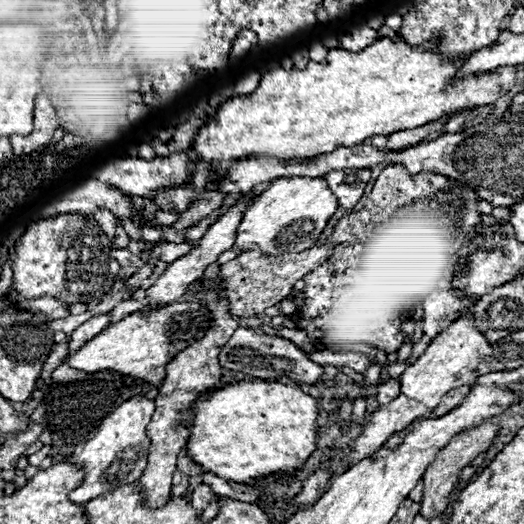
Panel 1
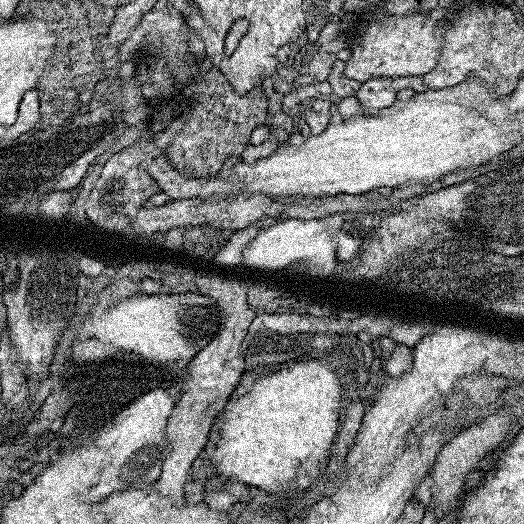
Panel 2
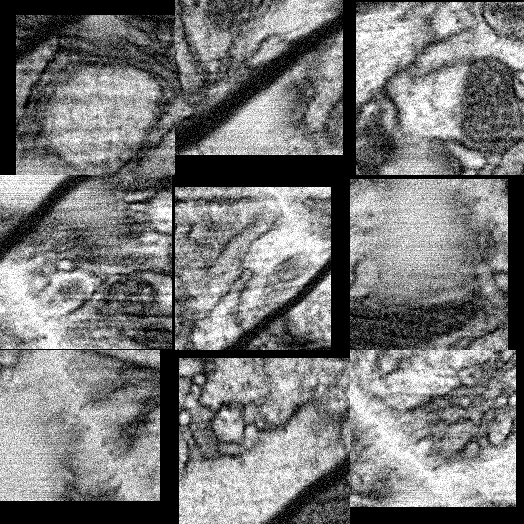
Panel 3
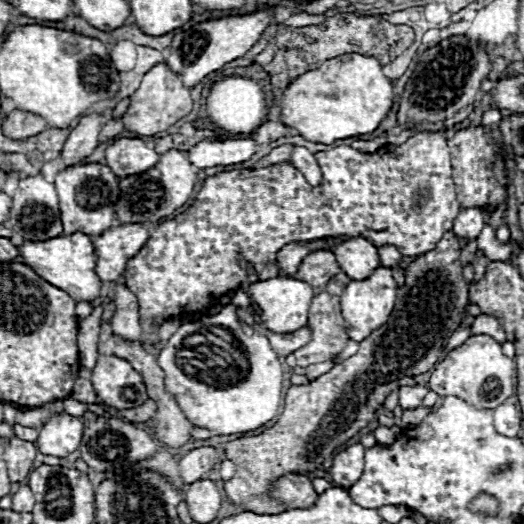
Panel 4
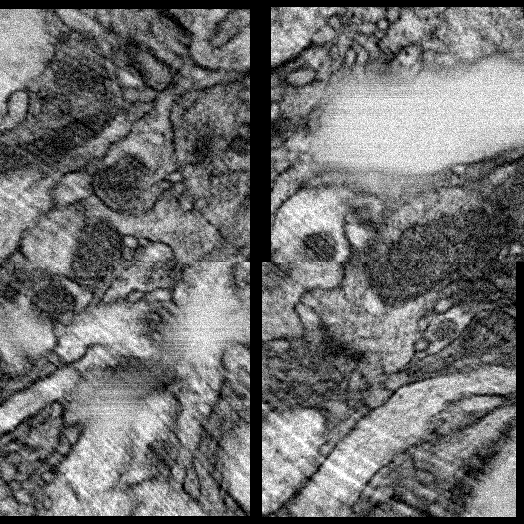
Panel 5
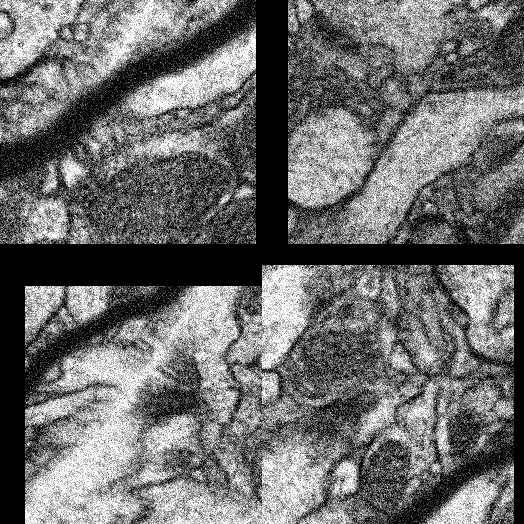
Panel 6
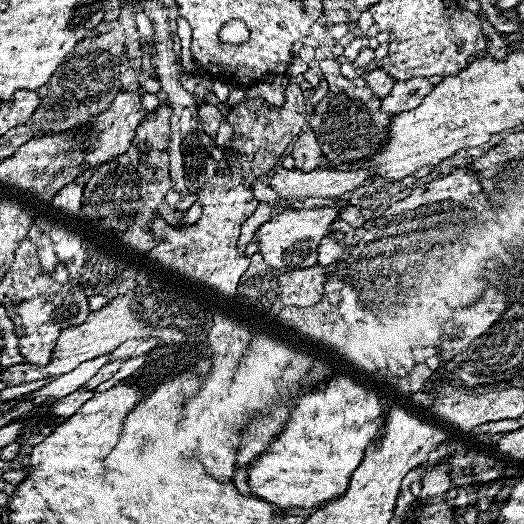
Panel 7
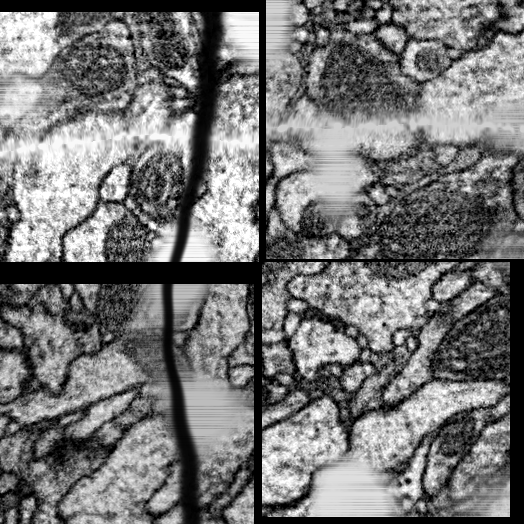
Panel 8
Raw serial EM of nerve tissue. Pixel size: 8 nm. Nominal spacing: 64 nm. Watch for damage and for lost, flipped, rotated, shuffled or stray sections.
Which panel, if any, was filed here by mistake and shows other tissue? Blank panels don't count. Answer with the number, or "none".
4

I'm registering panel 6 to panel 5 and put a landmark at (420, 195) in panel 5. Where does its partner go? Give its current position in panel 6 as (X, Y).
(142, 138)

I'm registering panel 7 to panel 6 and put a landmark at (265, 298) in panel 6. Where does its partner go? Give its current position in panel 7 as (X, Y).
(34, 17)

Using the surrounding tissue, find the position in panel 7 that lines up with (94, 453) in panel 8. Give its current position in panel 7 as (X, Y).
(74, 406)

